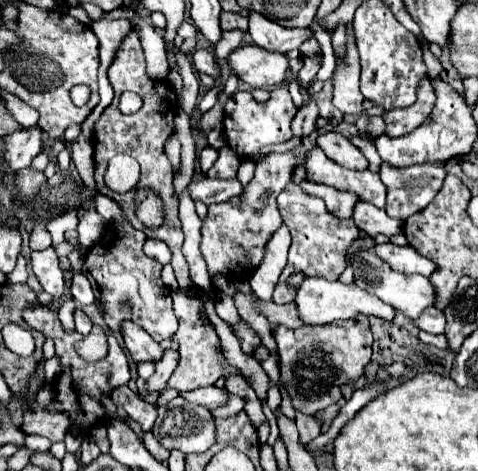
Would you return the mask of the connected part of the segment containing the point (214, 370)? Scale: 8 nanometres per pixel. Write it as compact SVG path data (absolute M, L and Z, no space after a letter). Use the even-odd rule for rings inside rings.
M173 291L173 309L175 309L175 315L179 319L179 329L177 333L171 337L173 343L179 345L179 355L181 355L181 361L179 361L179 367L173 371L171 379L167 381L165 389L177 389L177 391L193 391L193 389L199 389L199 387L207 387L207 385L213 385L221 375L223 371L227 373L237 373L235 369L231 369L227 365L227 361L223 359L221 353L217 353L217 347L219 347L219 339L215 335L215 329L209 321L201 321L199 319L199 311L203 309L203 301L199 297L191 299L187 295L183 295L181 291Z

